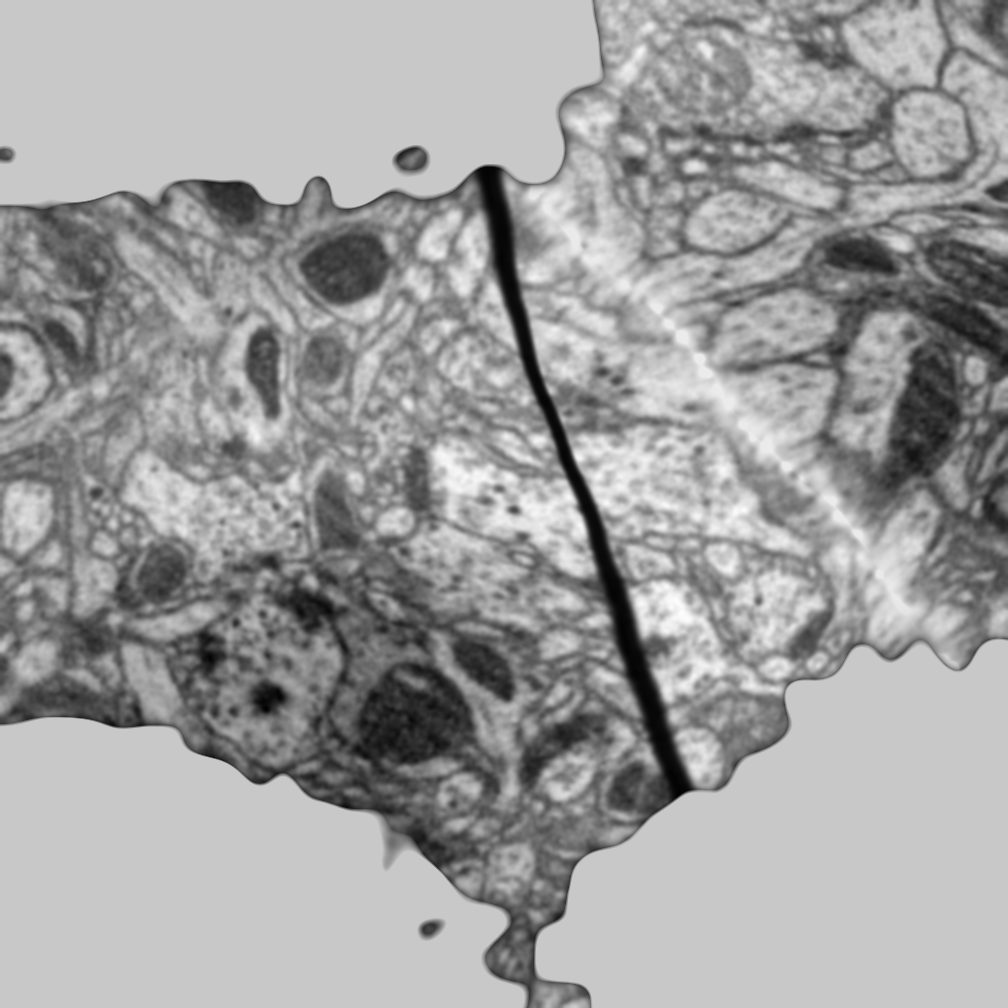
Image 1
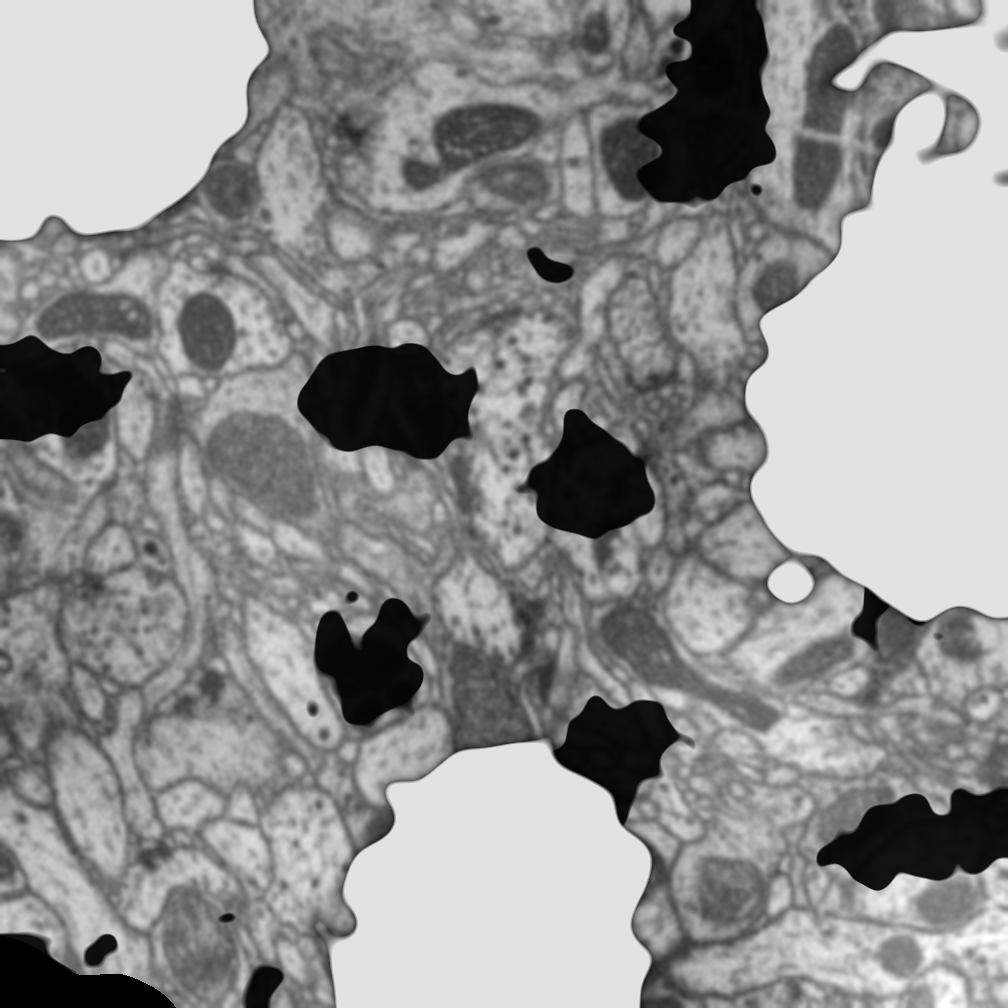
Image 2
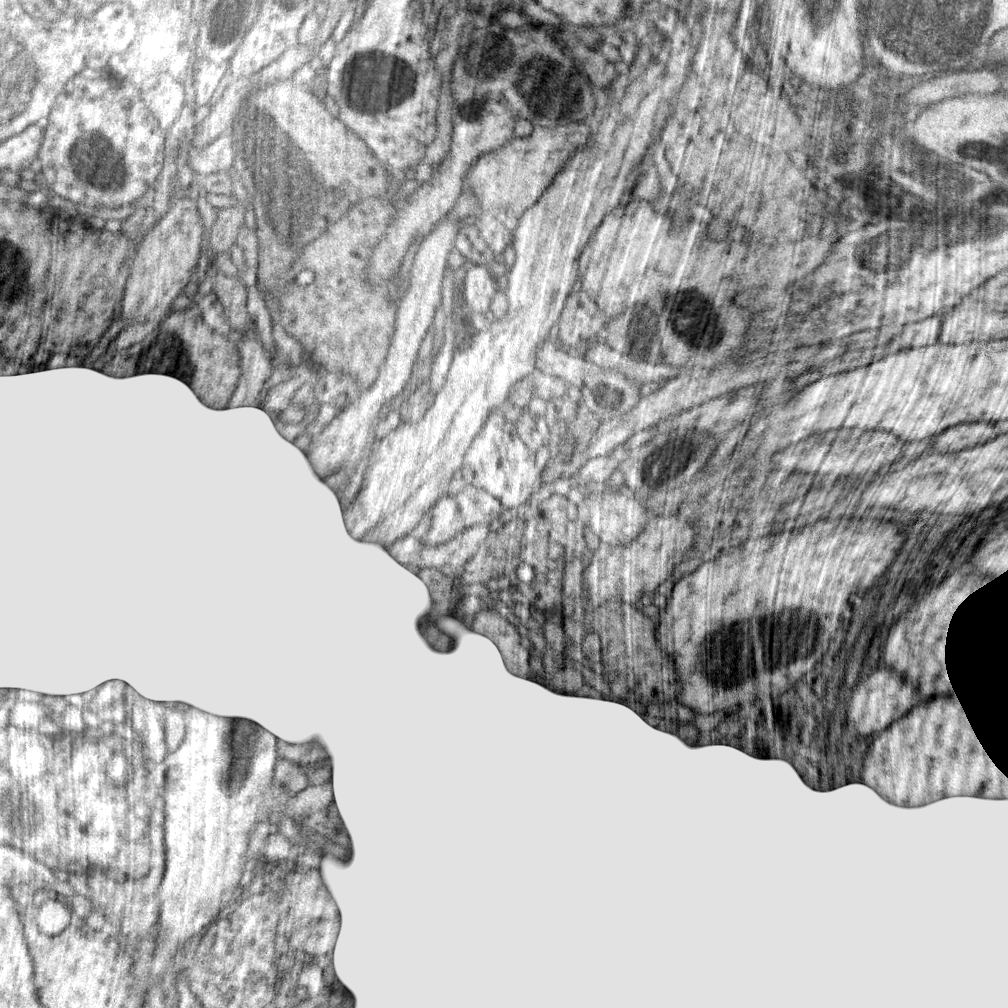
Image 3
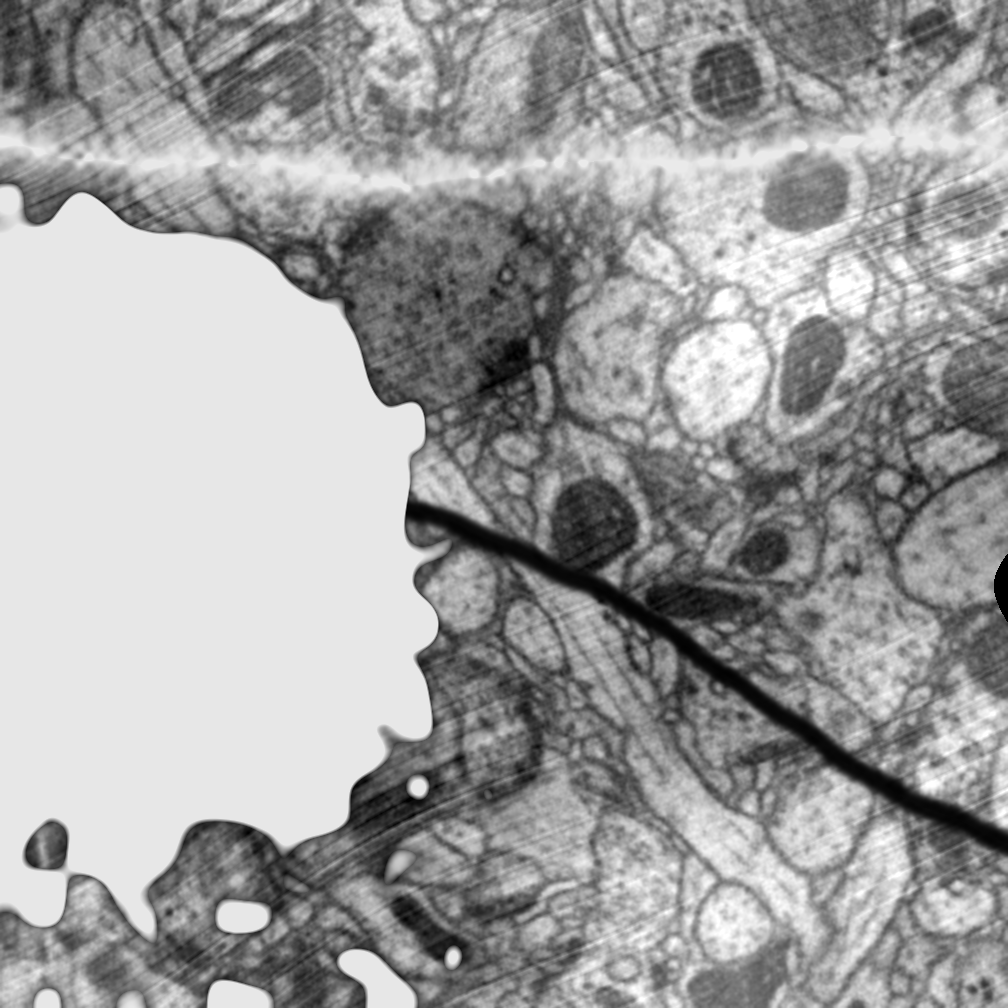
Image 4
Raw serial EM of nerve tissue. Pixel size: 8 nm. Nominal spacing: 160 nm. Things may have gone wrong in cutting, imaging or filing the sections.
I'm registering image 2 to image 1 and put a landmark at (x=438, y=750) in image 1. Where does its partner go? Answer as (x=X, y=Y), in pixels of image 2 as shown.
(x=261, y=490)

